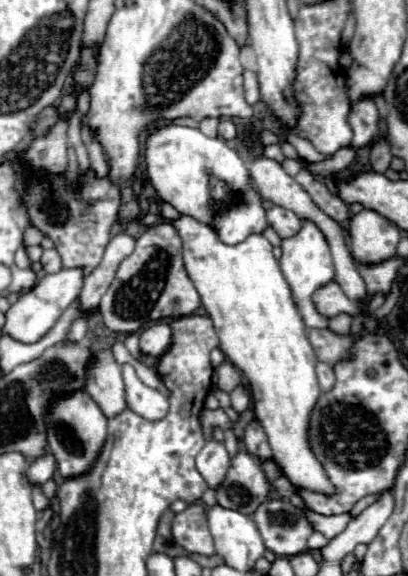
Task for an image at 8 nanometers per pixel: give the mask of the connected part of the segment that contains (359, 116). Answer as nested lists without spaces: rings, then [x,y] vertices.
[[[365,98],[359,104],[351,106],[349,124],[353,128],[353,148],[365,148],[371,146],[379,138],[379,114],[375,108],[373,98]]]

